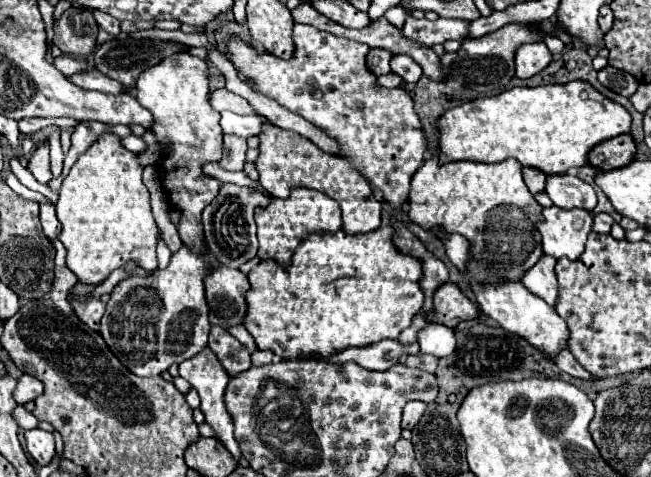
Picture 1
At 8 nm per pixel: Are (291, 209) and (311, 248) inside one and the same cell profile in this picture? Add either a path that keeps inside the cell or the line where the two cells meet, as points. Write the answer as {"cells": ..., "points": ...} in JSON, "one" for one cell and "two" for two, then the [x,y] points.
{"cells":"two","points":[[262,260],[272,260],[280,267],[289,267],[294,253],[308,235],[334,234],[341,230]]}

